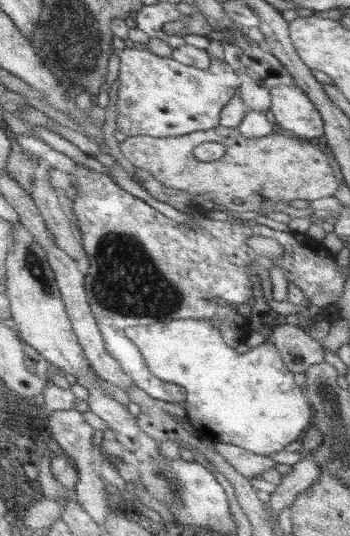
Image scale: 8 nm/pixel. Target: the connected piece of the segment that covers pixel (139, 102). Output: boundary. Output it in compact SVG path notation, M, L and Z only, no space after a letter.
M135 47L118 52L117 130L129 136L169 136L209 132L220 126L220 113L238 91L237 73L223 60L211 59L205 69L195 68L171 57L161 57Z

